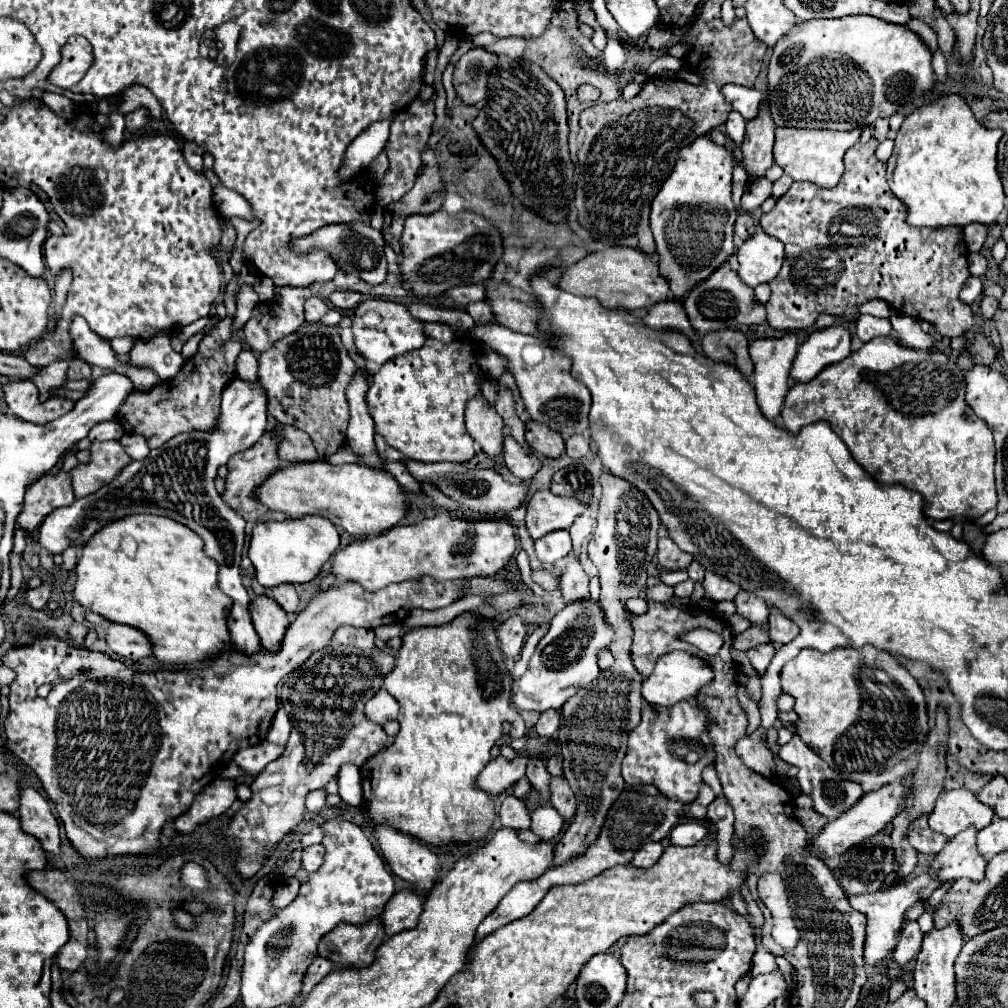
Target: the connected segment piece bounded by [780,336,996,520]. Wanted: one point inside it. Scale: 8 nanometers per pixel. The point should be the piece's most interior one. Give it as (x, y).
(902, 413)

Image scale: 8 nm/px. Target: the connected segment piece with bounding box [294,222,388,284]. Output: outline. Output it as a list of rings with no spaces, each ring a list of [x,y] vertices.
[[[352,222],[352,224],[338,224],[338,226],[324,226],[318,232],[294,240],[294,248],[300,254],[310,252],[312,248],[324,248],[326,252],[332,254],[332,258],[340,264],[340,270],[346,274],[354,274],[360,280],[368,284],[382,284],[388,274],[388,262],[384,256],[384,238],[380,230],[374,230],[372,226],[366,226],[362,222]]]

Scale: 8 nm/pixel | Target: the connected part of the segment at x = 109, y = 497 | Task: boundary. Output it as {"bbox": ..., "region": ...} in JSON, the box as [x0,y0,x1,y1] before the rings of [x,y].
{"bbox":[38,378,266,656],"region":[[[234,378],[222,394],[222,414],[216,430],[178,434],[170,438],[162,448],[152,450],[150,456],[146,456],[144,460],[128,464],[108,486],[90,496],[78,498],[72,506],[54,510],[42,522],[38,542],[50,554],[62,554],[70,546],[88,544],[92,536],[100,532],[106,524],[132,514],[166,516],[188,526],[204,540],[204,552],[218,562],[220,590],[234,600],[228,618],[232,642],[238,646],[240,652],[252,656],[262,646],[248,612],[250,596],[240,580],[240,552],[244,546],[246,522],[240,512],[234,512],[232,508],[228,508],[226,502],[222,502],[218,490],[214,488],[214,480],[216,468],[228,464],[230,456],[248,450],[260,440],[260,436],[266,432],[266,414],[266,392],[262,390],[262,384],[258,384],[258,380],[248,382]]]}

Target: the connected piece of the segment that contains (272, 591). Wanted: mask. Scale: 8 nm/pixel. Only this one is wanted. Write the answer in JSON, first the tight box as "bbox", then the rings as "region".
{"bbox":[252,578,300,614],"region":[[[254,578],[254,580],[252,580],[252,590],[254,590],[256,594],[260,594],[260,596],[268,596],[268,598],[276,600],[286,614],[294,614],[294,612],[296,612],[296,606],[298,606],[298,600],[300,600],[300,598],[298,598],[298,594],[296,594],[296,590],[294,590],[292,584],[282,584],[282,586],[278,586],[278,588],[262,588],[262,586],[256,582],[256,578]]]}

